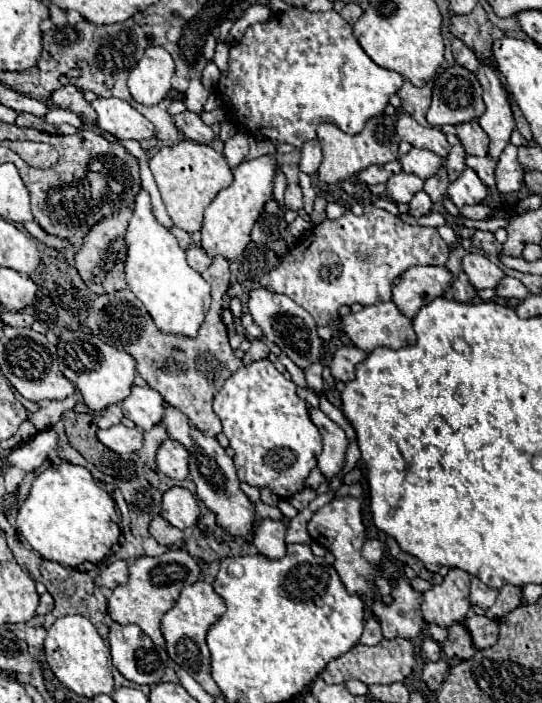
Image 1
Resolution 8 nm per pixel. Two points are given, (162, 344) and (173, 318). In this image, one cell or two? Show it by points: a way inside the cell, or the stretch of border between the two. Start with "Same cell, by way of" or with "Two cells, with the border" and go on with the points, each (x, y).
Two cells, with the border (147, 310), (161, 333), (190, 338), (196, 337)

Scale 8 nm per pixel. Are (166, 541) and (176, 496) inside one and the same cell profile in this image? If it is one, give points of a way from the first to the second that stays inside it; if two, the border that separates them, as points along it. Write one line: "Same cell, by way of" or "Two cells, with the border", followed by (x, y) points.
Two cells, with the border (160, 514), (161, 517), (163, 517), (165, 521), (168, 521), (171, 525), (173, 525), (173, 527), (177, 527), (177, 529), (183, 530)

